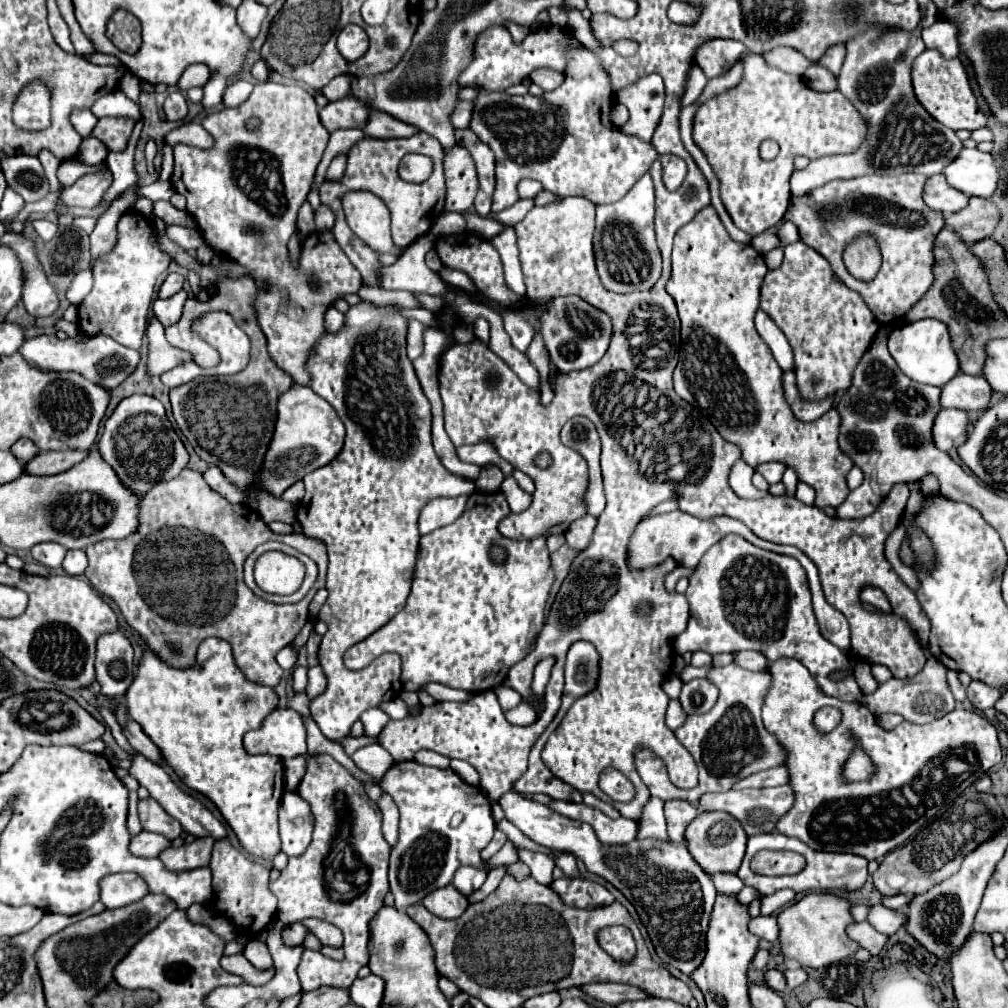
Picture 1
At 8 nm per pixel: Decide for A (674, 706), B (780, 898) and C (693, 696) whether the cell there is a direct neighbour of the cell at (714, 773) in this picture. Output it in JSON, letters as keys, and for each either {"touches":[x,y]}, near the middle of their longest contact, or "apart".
{"A":{"touches":[682,724]},"B":"apart","C":{"touches":[716,700]}}

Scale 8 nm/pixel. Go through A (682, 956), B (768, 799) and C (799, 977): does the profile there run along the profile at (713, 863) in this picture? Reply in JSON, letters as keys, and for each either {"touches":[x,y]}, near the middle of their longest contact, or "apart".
{"A":{"touches":[697,861]},"B":{"touches":[732,815]},"C":"apart"}

